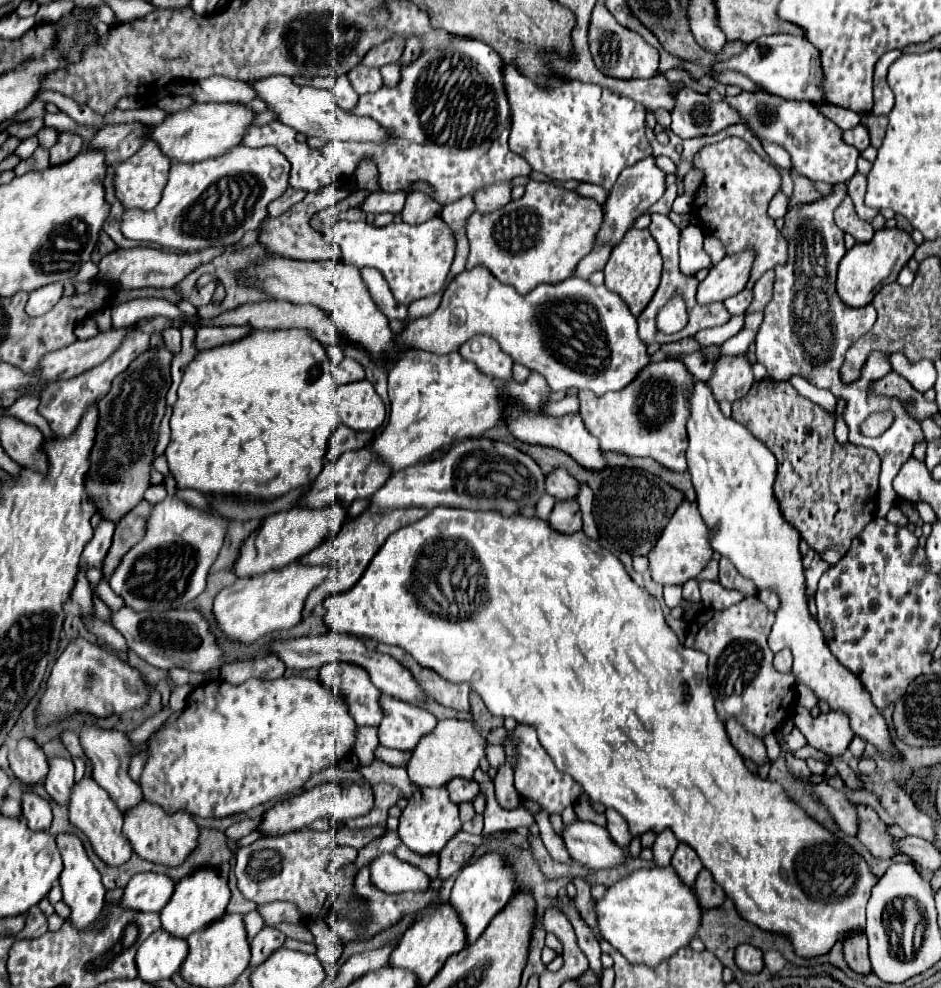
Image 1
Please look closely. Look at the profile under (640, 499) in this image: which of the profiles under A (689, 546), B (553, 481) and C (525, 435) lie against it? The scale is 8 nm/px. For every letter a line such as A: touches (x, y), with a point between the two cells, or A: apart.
A: touches (663, 527)
B: touches (567, 472)
C: touches (553, 449)

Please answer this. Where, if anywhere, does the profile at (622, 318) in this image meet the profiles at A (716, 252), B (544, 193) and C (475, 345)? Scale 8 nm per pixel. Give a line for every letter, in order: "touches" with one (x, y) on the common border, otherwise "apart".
A: apart
B: touches (514, 286)
C: touches (495, 340)

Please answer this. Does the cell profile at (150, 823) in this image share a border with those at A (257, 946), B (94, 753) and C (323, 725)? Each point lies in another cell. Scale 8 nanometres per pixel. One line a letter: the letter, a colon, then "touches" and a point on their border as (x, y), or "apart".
A: apart
B: touches (133, 809)
C: touches (164, 810)

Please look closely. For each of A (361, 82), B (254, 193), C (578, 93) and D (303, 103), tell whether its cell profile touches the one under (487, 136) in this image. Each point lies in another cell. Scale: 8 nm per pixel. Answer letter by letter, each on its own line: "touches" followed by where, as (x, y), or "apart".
A: touches (371, 92)
B: touches (277, 150)
C: touches (512, 122)
D: touches (363, 141)

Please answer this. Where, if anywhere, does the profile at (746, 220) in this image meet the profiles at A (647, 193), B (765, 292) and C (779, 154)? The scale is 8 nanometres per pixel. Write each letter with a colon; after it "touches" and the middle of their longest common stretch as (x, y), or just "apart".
A: apart
B: touches (765, 272)
C: touches (773, 163)

